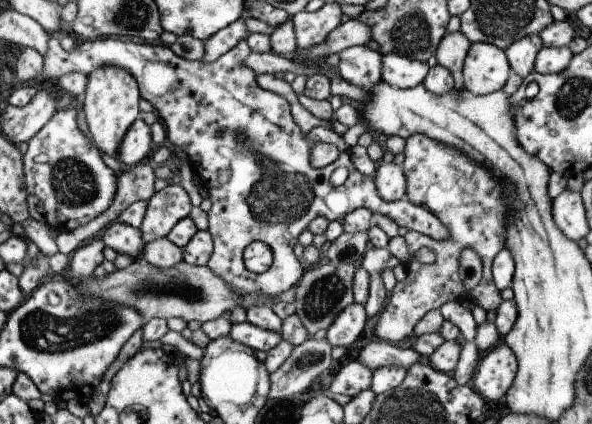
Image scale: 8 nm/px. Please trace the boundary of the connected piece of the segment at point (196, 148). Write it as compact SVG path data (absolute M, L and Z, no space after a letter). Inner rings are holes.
M53 35L51 38L48 39L46 44L46 51L45 55L42 56L42 67L41 73L37 75L34 80L38 83L38 86L46 85L49 83L54 83L61 75L67 75L67 73L83 73L83 75L89 75L89 73L93 73L93 71L97 71L97 67L119 67L119 69L125 69L127 73L133 79L135 79L135 83L137 83L138 87L138 95L139 98L149 102L153 106L153 112L157 116L159 122L164 127L166 142L167 144L172 147L177 147L177 149L181 149L181 151L185 151L185 155L188 158L188 164L191 166L192 174L197 175L200 180L200 186L203 187L207 191L207 198L211 202L211 209L207 212L208 216L208 227L207 232L209 233L211 240L212 240L212 253L211 257L207 261L206 267L209 269L215 277L221 279L223 283L227 283L237 295L265 295L265 297L269 297L269 299L273 299L273 297L277 297L277 295L281 295L283 291L287 291L297 284L297 281L301 278L301 275L304 273L304 269L299 265L299 262L293 255L293 246L296 245L297 238L307 228L307 225L317 217L325 217L328 222L333 220L341 220L345 215L348 215L351 211L358 209L358 208L366 208L369 209L371 213L381 213L383 217L388 217L397 224L397 227L405 227L408 231L411 230L412 232L418 232L422 235L427 235L427 237L431 237L431 239L435 239L436 241L443 241L445 237L447 237L447 229L441 225L441 221L436 219L427 209L420 207L419 205L415 205L415 203L411 203L407 197L401 197L401 199L397 199L397 201L384 201L381 197L377 194L374 180L372 177L368 177L365 175L361 175L359 173L351 159L350 159L350 148L345 145L345 142L342 139L342 135L338 135L335 133L334 129L329 129L327 127L319 126L313 127L308 133L301 133L299 127L295 124L293 119L290 115L289 103L287 103L286 99L283 99L280 95L275 95L271 91L264 91L261 87L257 86L256 83L256 75L248 69L244 65L245 57L250 53L249 47L245 40L239 41L235 47L231 50L227 51L224 55L217 57L215 61L211 61L210 63L205 63L205 61L186 61L185 59L181 59L181 57L177 57L169 46L162 46L160 43L158 44L146 44L145 42L140 43L137 40L128 40L128 39L119 39L113 37L107 38L98 38L95 40L77 40L74 48L70 51L63 51L61 49L60 44L60 35ZM313 143L329 143L333 144L337 150L339 151L339 156L333 163L329 163L326 167L322 169L311 169L311 165L309 165L309 152L311 149L311 145ZM337 167L345 167L347 169L349 175L347 175L347 179L343 185L339 185L339 187L332 187L329 184L329 176L331 175L334 169ZM253 241L259 241L260 243L265 243L269 249L271 249L272 263L271 267L267 269L264 273L260 275L256 275L255 273L251 273L245 269L243 265L243 261L241 261L241 255L243 249L247 247L249 243Z

